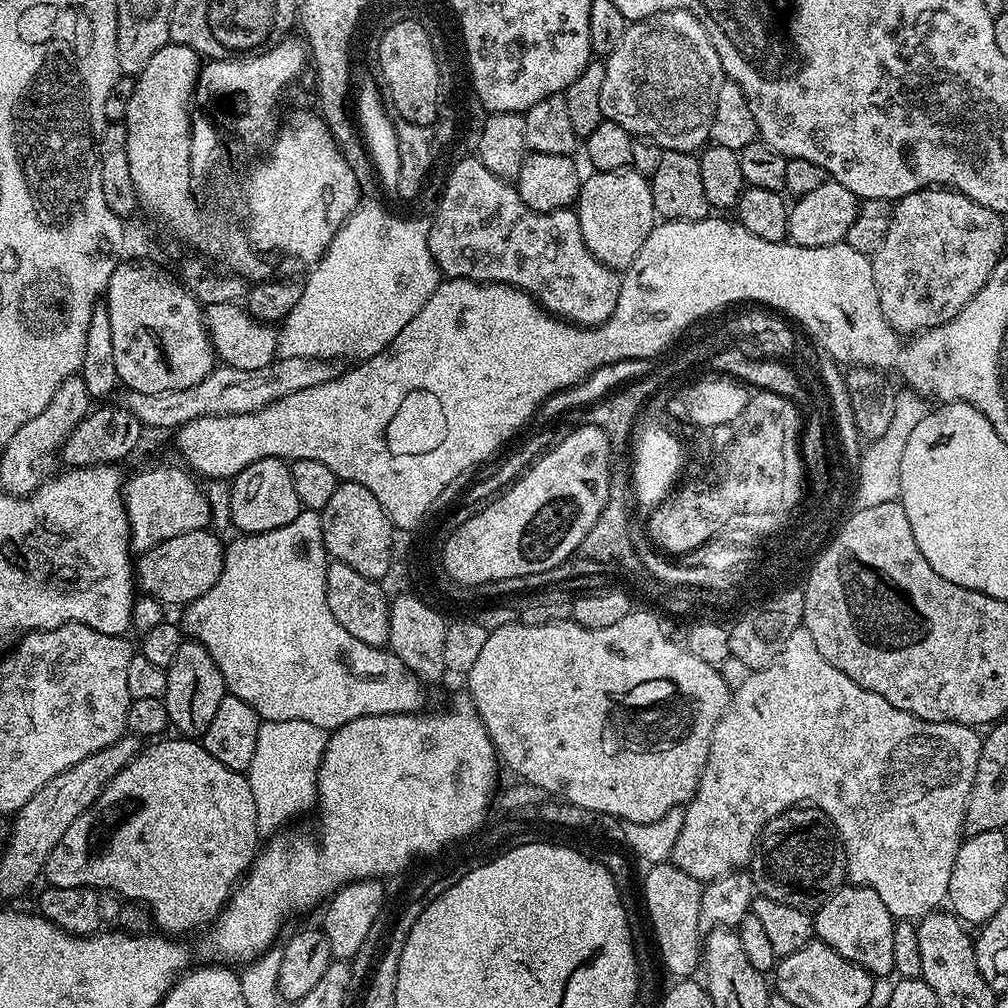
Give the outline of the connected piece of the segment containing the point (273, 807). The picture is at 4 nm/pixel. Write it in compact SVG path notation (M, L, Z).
M265 720L258 730L258 746L254 746L254 762L246 773L250 790L254 790L254 806L261 833L276 834L303 812L313 811L316 804L316 779L324 747L328 745L325 729L314 722L301 720Z

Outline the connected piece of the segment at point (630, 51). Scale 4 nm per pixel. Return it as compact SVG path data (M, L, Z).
M670 10L629 23L604 69L602 114L606 120L618 122L633 138L650 138L666 152L695 153L709 143L718 86L726 77L693 12Z

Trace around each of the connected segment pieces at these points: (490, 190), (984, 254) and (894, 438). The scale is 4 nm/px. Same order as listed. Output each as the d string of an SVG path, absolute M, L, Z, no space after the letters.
M478 158L472 160L460 160L452 168L448 181L444 184L444 193L440 196L440 205L436 208L436 217L431 217L428 225L428 245L430 254L434 258L437 268L440 269L441 277L450 280L477 280L480 284L509 284L515 288L521 288L524 292L530 292L536 298L536 303L545 312L559 316L560 319L570 324L579 324L585 328L595 328L598 324L605 324L614 314L614 308L618 306L618 294L620 293L621 277L613 269L608 268L602 262L598 262L586 246L582 238L582 226L578 222L575 211L572 208L559 208L550 212L535 212L522 202L522 198L516 193L515 187L509 181L498 178L482 166Z
M943 186L921 188L919 192L906 194L901 200L895 201L892 206L890 230L886 230L886 242L882 242L882 250L878 250L875 256L871 257L874 286L878 290L878 302L882 306L882 314L890 327L901 334L919 334L929 332L931 328L941 328L946 322L953 320L971 302L974 294L978 294L978 290L982 290L982 286L990 278L990 274L996 268L1001 256L1005 255L1004 220L1005 217L1001 213L990 210L986 206L978 206L978 202L966 198L961 192Z
M899 389L895 396L893 421L890 422L886 433L874 441L861 453L858 477L862 479L860 486L860 504L864 506L880 506L885 502L899 499L901 490L901 464L903 451L906 450L907 439L911 431L918 426L925 416L925 399L911 389Z

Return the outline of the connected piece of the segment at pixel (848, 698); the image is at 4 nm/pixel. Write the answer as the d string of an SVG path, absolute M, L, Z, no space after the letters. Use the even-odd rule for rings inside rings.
M804 627L794 630L790 638L786 638L786 646L770 662L770 666L752 670L749 678L742 687L734 692L732 702L722 714L718 726L714 726L714 738L710 746L710 754L706 766L700 775L696 793L688 801L684 812L685 821L682 823L681 833L674 844L670 857L671 863L678 870L690 874L690 878L707 882L717 880L731 872L739 872L752 859L756 851L756 843L764 833L764 827L778 814L787 808L797 806L811 806L822 810L826 818L840 833L840 840L844 843L844 861L848 863L847 879L853 884L860 884L863 888L874 890L878 898L890 910L890 914L897 921L919 921L921 916L937 911L947 901L950 886L950 870L954 870L954 858L960 849L960 841L965 835L964 815L970 798L970 790L974 786L974 774L978 770L978 758L982 736L975 727L966 724L951 724L950 722L926 722L914 714L906 714L906 710L898 710L898 706L890 706L882 694L874 694L858 682L846 678L842 670L830 666L822 654L818 654L818 646L814 646L814 638Z

